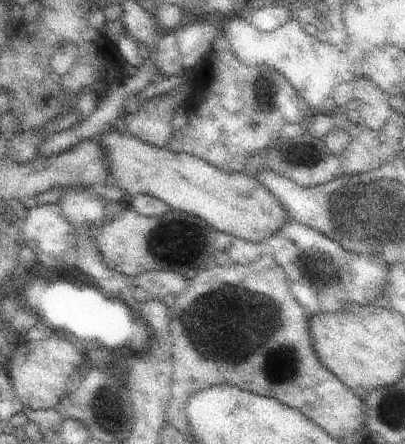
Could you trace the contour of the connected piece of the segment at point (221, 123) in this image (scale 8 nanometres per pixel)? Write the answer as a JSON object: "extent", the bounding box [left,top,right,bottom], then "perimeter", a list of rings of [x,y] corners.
{"extent":[169,28,311,174],"perimeter":[[[225,28],[215,32],[209,54],[193,70],[193,96],[183,108],[187,126],[175,132],[169,146],[175,154],[195,156],[221,172],[241,174],[257,152],[275,144],[285,124],[307,124],[311,108],[293,92],[289,82],[269,66],[243,66],[231,52]]]}

